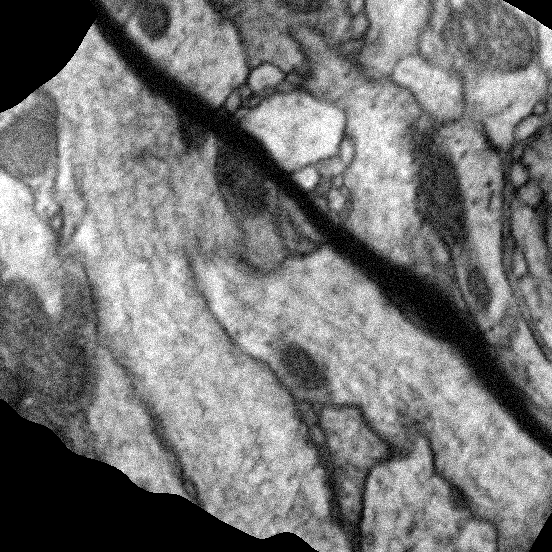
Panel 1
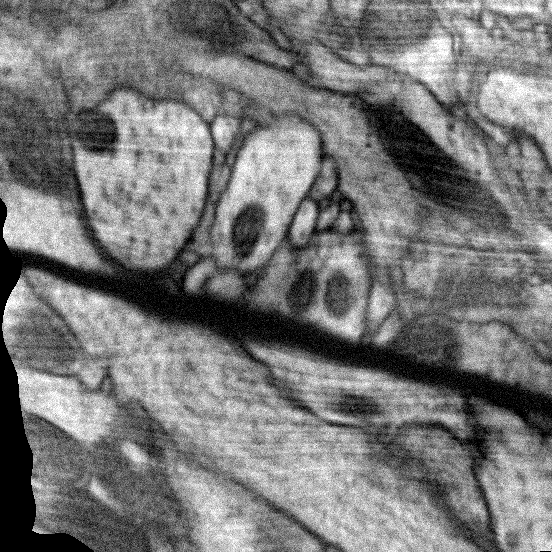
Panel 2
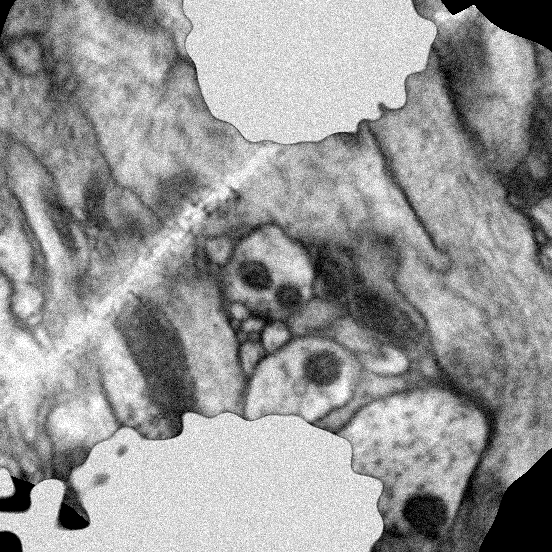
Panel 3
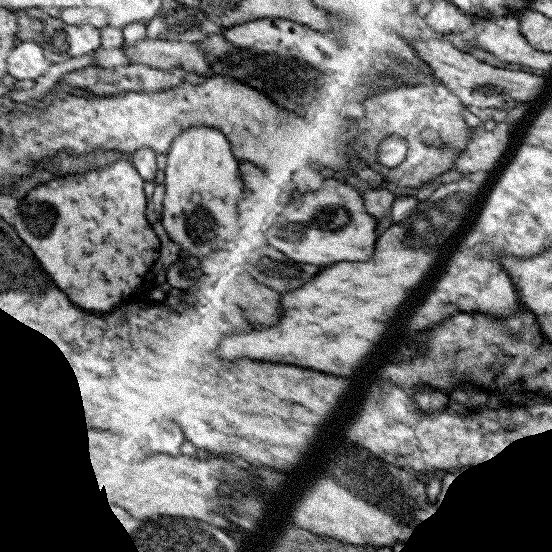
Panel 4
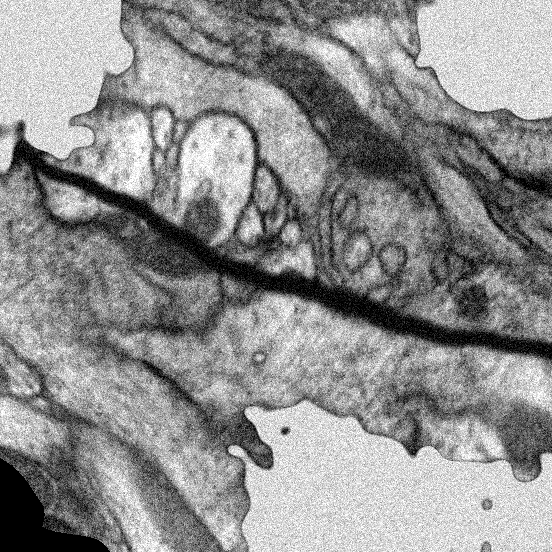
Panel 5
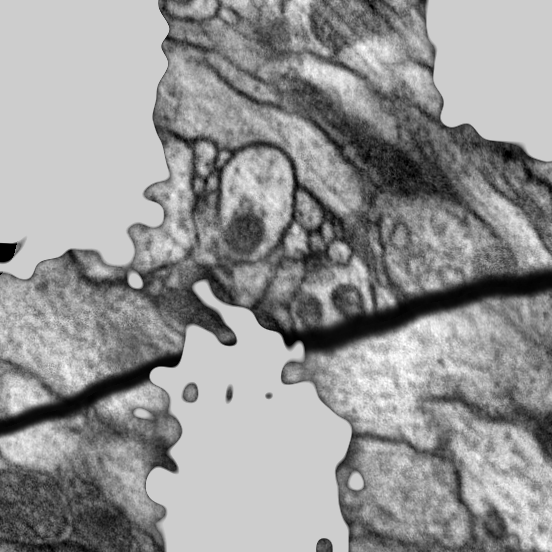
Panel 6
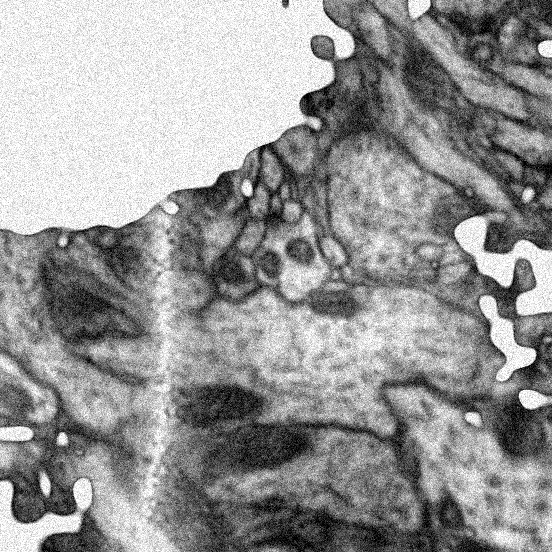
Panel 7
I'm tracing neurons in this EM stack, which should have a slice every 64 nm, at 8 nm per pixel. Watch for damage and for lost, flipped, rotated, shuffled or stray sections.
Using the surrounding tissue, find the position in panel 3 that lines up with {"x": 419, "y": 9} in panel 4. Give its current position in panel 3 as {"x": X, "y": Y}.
{"x": 34, "y": 323}

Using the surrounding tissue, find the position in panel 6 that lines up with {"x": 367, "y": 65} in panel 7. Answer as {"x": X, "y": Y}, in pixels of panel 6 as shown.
{"x": 403, "y": 118}

